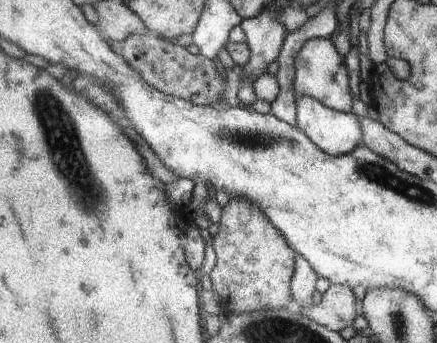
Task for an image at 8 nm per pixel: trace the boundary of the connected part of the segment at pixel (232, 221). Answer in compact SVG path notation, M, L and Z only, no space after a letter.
M231 197L229 203L221 209L220 216L220 226L219 231L213 237L213 248L216 252L217 262L210 273L210 278L212 282L212 289L218 294L218 298L220 300L220 306L222 307L223 315L227 314L248 314L248 312L258 312L258 310L286 310L291 308L291 302L293 299L292 294L292 279L296 274L296 251L288 244L288 241L284 236L282 236L282 232L266 218L266 214L256 206L256 204L252 204L246 198L234 198Z

